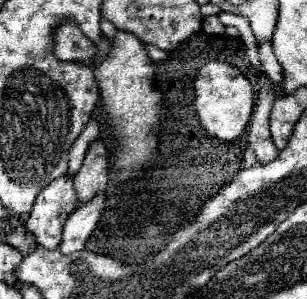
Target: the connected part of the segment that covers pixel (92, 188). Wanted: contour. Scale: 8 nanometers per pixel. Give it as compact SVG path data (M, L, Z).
M98 138L90 144L84 164L78 170L78 174L74 176L74 188L78 192L78 206L86 204L92 196L96 196L98 192L102 192L106 188L108 170L110 170L108 146L106 146L104 138Z

